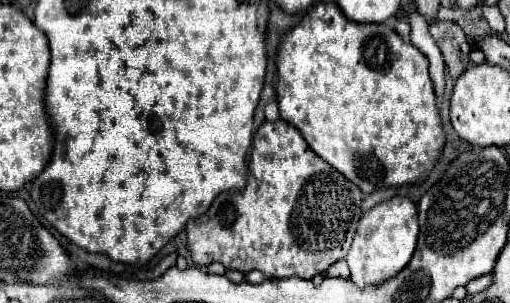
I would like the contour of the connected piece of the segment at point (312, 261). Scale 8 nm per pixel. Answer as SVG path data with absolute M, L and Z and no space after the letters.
M282 119L264 121L254 135L246 187L240 191L220 193L202 217L186 223L188 249L192 261L200 267L210 265L210 261L220 261L226 269L236 269L244 275L256 269L266 277L280 279L296 275L300 279L312 279L346 257L358 227L360 203L362 191L324 159L320 159L294 125Z

